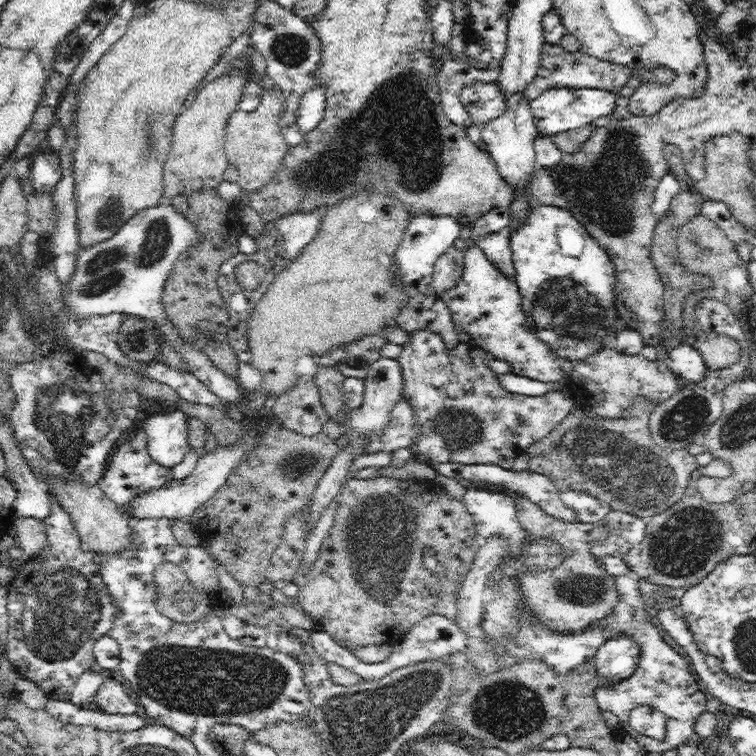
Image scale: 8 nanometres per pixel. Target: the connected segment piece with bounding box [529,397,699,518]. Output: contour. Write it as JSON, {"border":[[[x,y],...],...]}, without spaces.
{"border":[[[638,397],[631,402],[625,417],[610,419],[600,415],[586,415],[578,427],[563,436],[562,444],[556,450],[539,457],[530,457],[530,471],[544,474],[558,490],[579,490],[591,494],[610,504],[612,511],[621,510],[640,518],[660,514],[684,496],[690,476],[699,466],[696,464],[696,457],[688,450],[661,448],[654,443],[648,429],[648,420],[656,405],[656,402],[646,397]]]}

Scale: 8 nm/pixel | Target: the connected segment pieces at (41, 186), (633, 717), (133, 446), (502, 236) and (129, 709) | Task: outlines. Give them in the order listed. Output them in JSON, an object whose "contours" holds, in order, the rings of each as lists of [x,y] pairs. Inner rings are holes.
{"contours":[[[[37,151],[31,157],[30,180],[34,187],[33,192],[53,193],[58,182],[62,180],[62,176],[64,176],[64,171],[62,171],[62,164],[57,152]]],[[[638,706],[630,714],[630,727],[645,739],[667,740],[667,721],[665,715],[652,706]]],[[[139,431],[132,436],[130,442],[122,444],[116,449],[113,458],[98,480],[97,485],[104,491],[108,499],[113,500],[120,510],[124,510],[138,494],[144,494],[152,488],[162,488],[173,479],[172,471],[156,462],[147,452],[147,434],[145,431]]],[[[504,228],[501,232],[485,235],[478,243],[470,238],[472,246],[478,246],[488,260],[493,262],[493,265],[502,273],[506,278],[515,280],[516,269],[512,262],[512,251],[510,247],[509,238],[513,232],[510,228]]],[[[107,678],[98,688],[92,703],[97,709],[114,715],[134,715],[141,713],[141,706],[131,692],[124,691],[120,682]]]]}

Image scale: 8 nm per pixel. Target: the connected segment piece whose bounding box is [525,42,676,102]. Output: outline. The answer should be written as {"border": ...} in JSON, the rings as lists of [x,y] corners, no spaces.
{"border":[[[545,42],[541,50],[540,68],[537,75],[532,79],[532,82],[529,82],[526,87],[525,99],[530,102],[547,90],[560,87],[599,88],[617,93],[629,81],[634,72],[635,74],[641,74],[645,82],[652,80],[664,84],[664,86],[668,86],[674,80],[674,76],[676,76],[674,71],[664,69],[664,67],[648,69],[648,67],[640,67],[640,65],[636,65],[635,67],[619,65],[612,61],[605,61],[590,56],[580,50],[573,53],[566,52],[560,43],[552,44]]]}

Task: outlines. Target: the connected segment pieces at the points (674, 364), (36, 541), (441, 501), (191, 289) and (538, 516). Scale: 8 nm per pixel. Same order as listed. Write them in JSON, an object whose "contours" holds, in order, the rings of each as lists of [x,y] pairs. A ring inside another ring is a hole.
{"contours":[[[[678,344],[674,350],[667,352],[666,365],[679,376],[683,382],[702,382],[707,366],[700,354],[692,345]]],[[[18,516],[14,517],[11,522],[15,524],[17,545],[23,549],[21,558],[24,562],[29,561],[46,544],[45,524],[34,517]]],[[[386,476],[373,479],[353,477],[341,486],[335,501],[339,508],[329,530],[329,537],[322,540],[313,566],[297,582],[298,605],[314,621],[315,629],[327,632],[338,645],[353,653],[356,648],[372,644],[394,646],[401,641],[402,634],[406,634],[412,626],[431,614],[440,614],[453,622],[461,582],[470,570],[481,543],[476,534],[474,519],[463,501],[448,496],[444,487],[436,481]],[[432,532],[454,532],[454,544],[466,544],[466,558],[464,554],[456,558],[456,570],[460,570],[460,574],[452,574],[452,570],[448,570],[448,558],[452,558],[452,554],[440,554],[440,550],[434,550],[434,558],[442,564],[443,572],[434,576],[426,569],[422,558],[424,548],[432,546],[428,536]]],[[[205,187],[188,197],[188,210],[184,215],[202,235],[202,240],[198,246],[192,246],[182,253],[168,273],[163,288],[162,303],[166,318],[174,323],[178,335],[202,349],[216,367],[236,379],[238,358],[229,343],[229,315],[218,285],[218,276],[220,276],[220,266],[239,253],[237,239],[238,234],[243,232],[237,215],[240,211],[239,205],[226,202],[213,188]]],[[[511,493],[517,506],[517,517],[530,538],[529,542],[542,538],[550,538],[562,546],[562,555],[564,560],[560,566],[556,568],[546,568],[546,570],[526,570],[522,574],[516,576],[516,583],[520,587],[520,599],[522,599],[521,607],[528,607],[532,611],[532,615],[542,621],[546,627],[550,627],[555,631],[571,631],[580,632],[585,626],[592,624],[595,620],[600,620],[609,615],[616,606],[619,594],[616,588],[615,576],[608,574],[604,568],[600,558],[591,553],[590,545],[598,539],[603,539],[607,535],[607,526],[601,526],[598,523],[583,522],[566,522],[560,518],[554,518],[546,514],[537,504],[528,500],[521,493]]]]}

